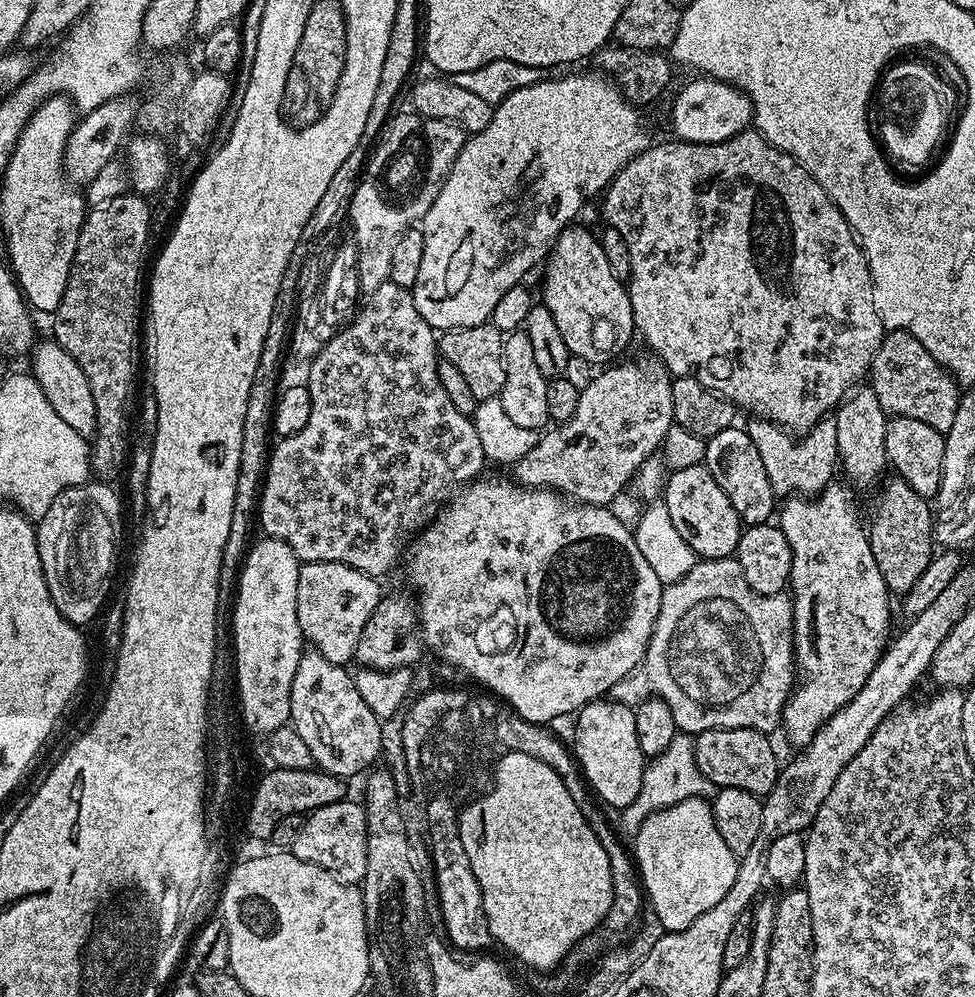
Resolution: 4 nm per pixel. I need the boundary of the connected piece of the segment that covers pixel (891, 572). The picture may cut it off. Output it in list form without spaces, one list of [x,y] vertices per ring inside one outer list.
[[[899,478],[885,479],[884,489],[876,500],[876,509],[872,512],[872,525],[867,525],[866,535],[874,562],[882,570],[889,593],[908,593],[930,566],[934,557],[932,550],[932,512],[928,509],[929,501],[923,496],[914,494],[910,486]]]

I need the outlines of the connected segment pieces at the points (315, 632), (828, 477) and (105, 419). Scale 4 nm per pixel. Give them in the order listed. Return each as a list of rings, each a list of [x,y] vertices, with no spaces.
[[[317,560],[308,562],[301,567],[300,578],[298,580],[298,618],[300,627],[304,629],[304,635],[313,645],[318,646],[319,651],[327,654],[334,663],[344,666],[351,661],[356,654],[356,647],[360,644],[362,634],[374,614],[374,610],[380,605],[382,591],[375,579],[367,576],[364,572],[354,570],[345,564],[338,562],[326,562]]]
[[[749,419],[746,431],[762,458],[766,478],[773,493],[780,498],[812,498],[833,483],[832,475],[838,472],[838,430],[835,419],[819,420],[809,432],[793,435],[772,420]]]
[[[140,194],[132,196],[116,196],[109,204],[104,204],[101,208],[96,208],[87,213],[84,225],[80,228],[80,237],[76,243],[76,253],[72,259],[72,269],[66,282],[66,290],[62,294],[62,302],[54,314],[56,320],[52,324],[51,335],[55,340],[68,351],[70,358],[82,366],[82,374],[90,382],[90,394],[94,394],[94,410],[96,411],[96,434],[90,444],[90,464],[93,469],[101,472],[101,477],[112,478],[120,472],[120,467],[129,459],[128,456],[128,415],[132,412],[132,403],[136,400],[136,375],[140,372],[140,344],[142,348],[142,309],[146,304],[146,268],[144,263],[148,260],[148,239],[152,236],[152,208],[147,204],[145,197]]]

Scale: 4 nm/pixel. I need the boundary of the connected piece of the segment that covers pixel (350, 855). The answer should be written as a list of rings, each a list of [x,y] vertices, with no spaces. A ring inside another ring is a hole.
[[[345,798],[307,813],[302,834],[290,852],[302,862],[310,862],[335,872],[352,882],[363,881],[368,869],[368,815],[359,799]]]

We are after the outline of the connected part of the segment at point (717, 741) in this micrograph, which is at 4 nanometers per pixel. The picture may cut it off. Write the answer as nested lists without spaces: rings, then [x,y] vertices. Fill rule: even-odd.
[[[715,728],[695,737],[696,770],[701,777],[713,780],[720,788],[737,788],[766,797],[775,786],[781,769],[769,737],[753,728]]]

